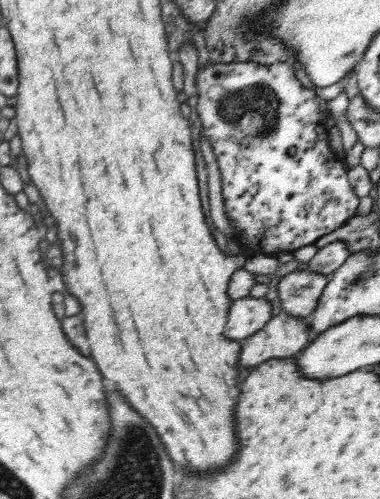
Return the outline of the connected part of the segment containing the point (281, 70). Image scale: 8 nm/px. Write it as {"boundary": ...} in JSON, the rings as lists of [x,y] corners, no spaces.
{"boundary":[[[207,63],[200,67],[195,75],[196,87],[196,113],[201,121],[202,132],[209,142],[216,160],[220,167],[222,197],[226,215],[233,221],[237,229],[237,237],[233,240],[233,245],[241,246],[249,251],[249,255],[272,256],[278,250],[294,251],[300,249],[324,237],[339,227],[347,224],[358,209],[359,197],[352,190],[348,181],[348,168],[344,165],[340,157],[336,156],[330,146],[328,146],[328,128],[324,126],[323,113],[318,110],[323,99],[318,97],[319,91],[306,89],[302,83],[294,76],[294,70],[286,67],[284,63],[266,67],[256,63]]]}

